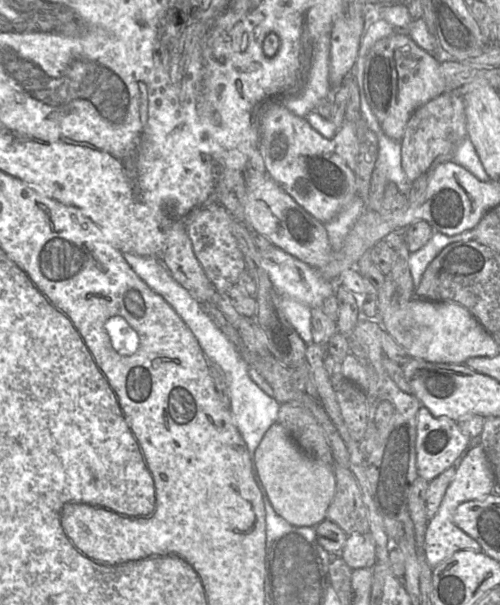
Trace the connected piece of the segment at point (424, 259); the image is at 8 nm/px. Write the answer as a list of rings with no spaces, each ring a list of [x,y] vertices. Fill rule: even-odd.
[[[476,227],[452,236],[434,232],[428,243],[420,250],[411,253],[409,257],[409,268],[414,286],[416,288],[419,286],[426,268],[444,247],[458,241],[474,240],[475,236]]]

